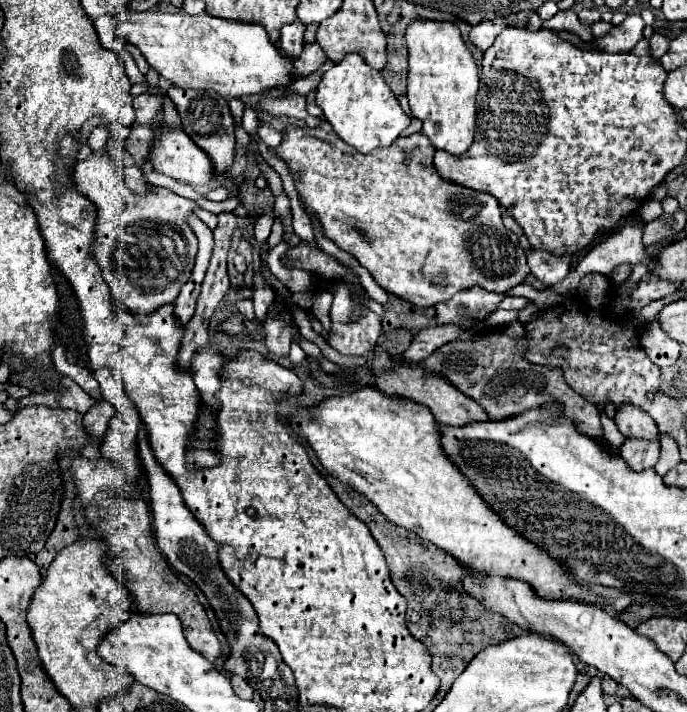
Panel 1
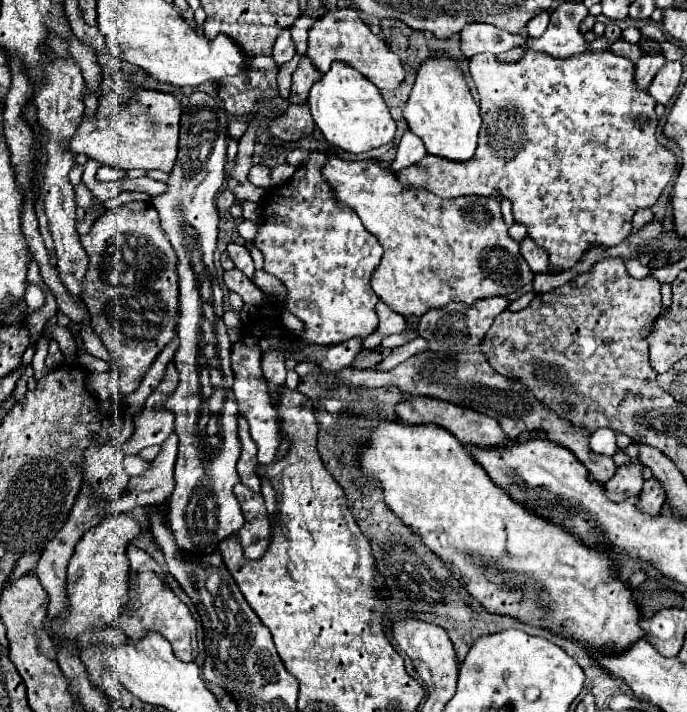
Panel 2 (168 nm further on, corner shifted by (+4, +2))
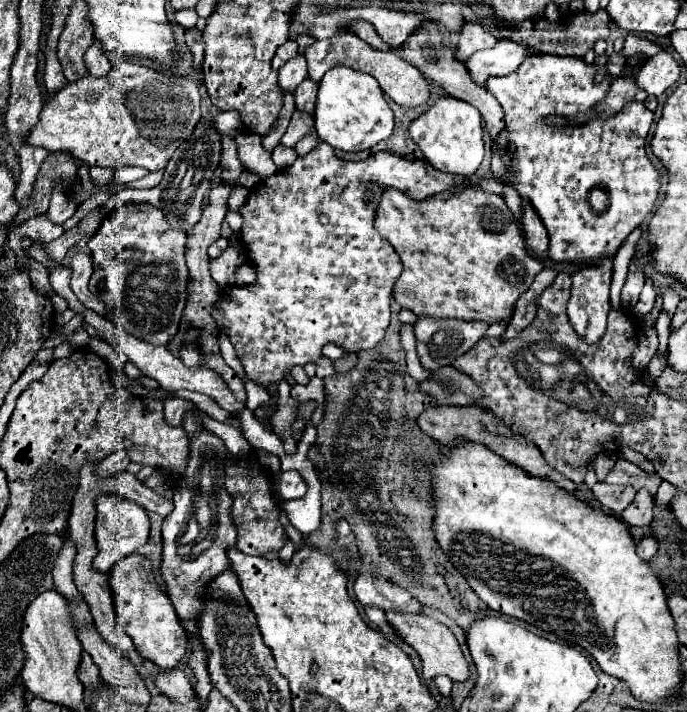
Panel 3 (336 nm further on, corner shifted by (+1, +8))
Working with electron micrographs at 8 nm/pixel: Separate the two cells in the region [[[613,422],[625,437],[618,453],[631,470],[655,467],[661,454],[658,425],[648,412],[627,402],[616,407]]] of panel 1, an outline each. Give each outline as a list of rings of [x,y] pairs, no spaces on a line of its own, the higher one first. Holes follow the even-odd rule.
[[[627,402],[616,407],[613,422],[623,437],[642,438],[645,441],[659,439],[658,425],[648,412]]]
[[[625,437],[622,447],[617,451],[622,455],[631,470],[642,471],[655,467],[661,454],[660,441],[652,439]]]

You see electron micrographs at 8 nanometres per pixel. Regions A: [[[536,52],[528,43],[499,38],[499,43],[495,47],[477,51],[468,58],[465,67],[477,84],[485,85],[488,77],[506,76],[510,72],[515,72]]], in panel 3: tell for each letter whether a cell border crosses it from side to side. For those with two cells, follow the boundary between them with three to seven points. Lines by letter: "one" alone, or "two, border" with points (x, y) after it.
A: one

